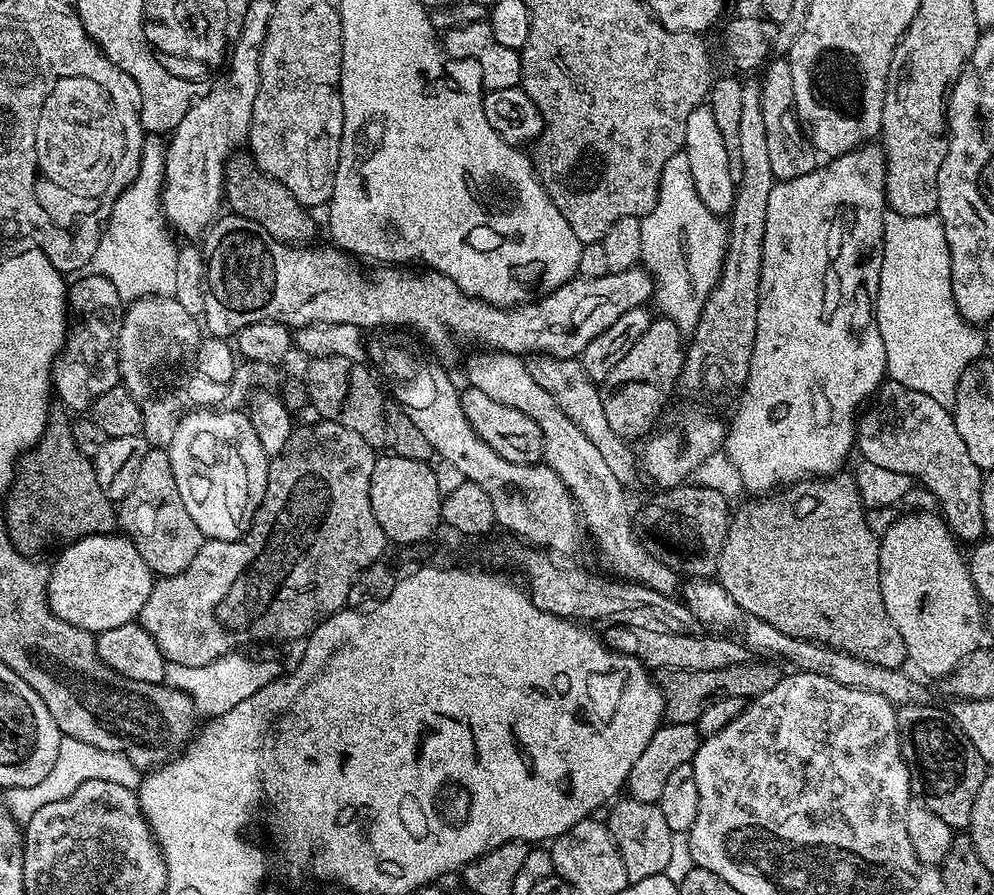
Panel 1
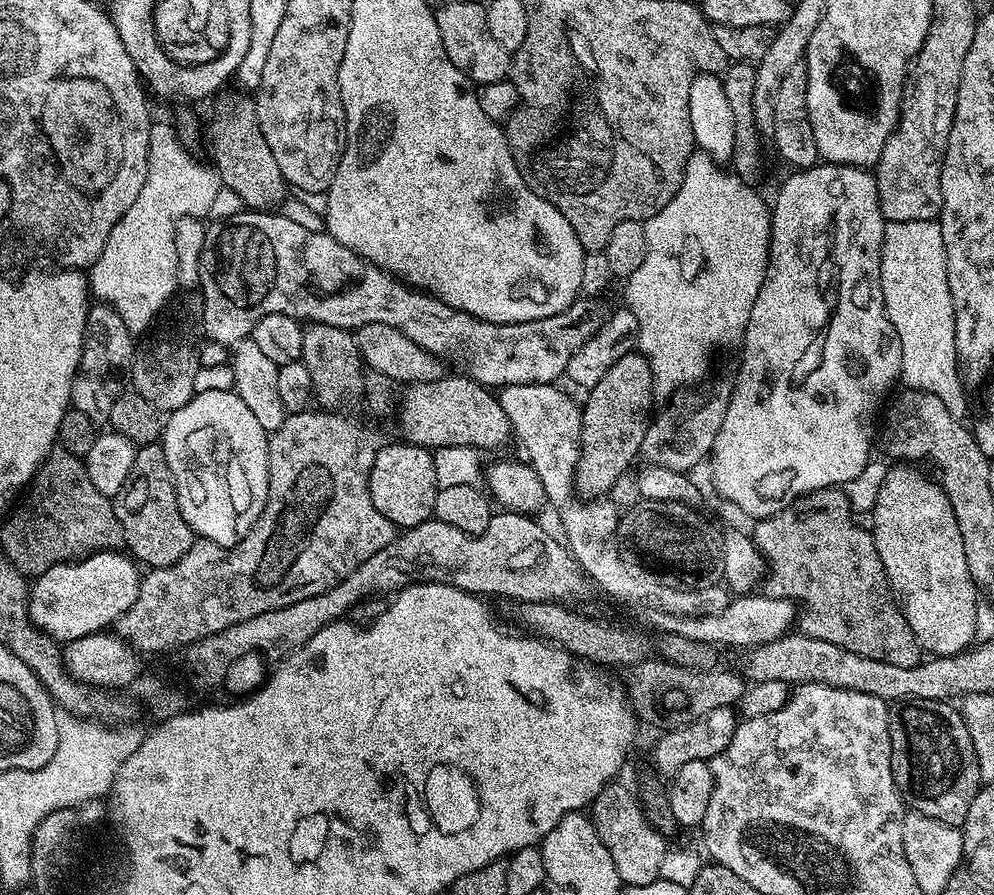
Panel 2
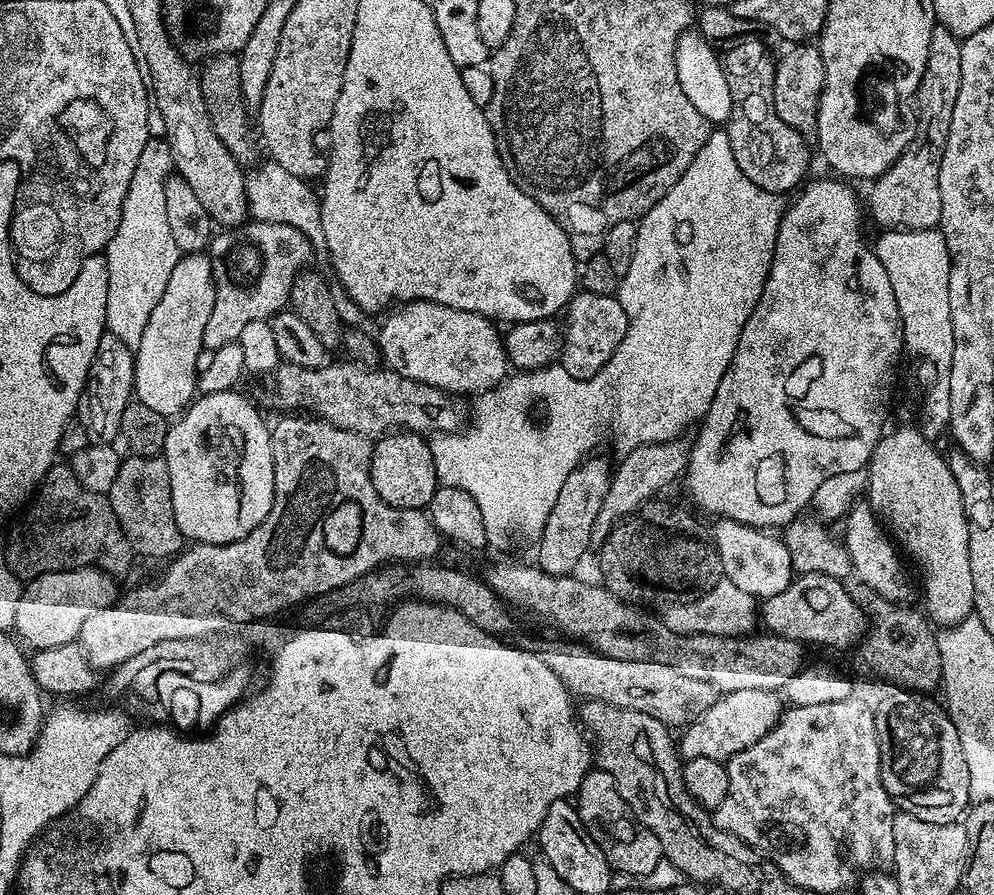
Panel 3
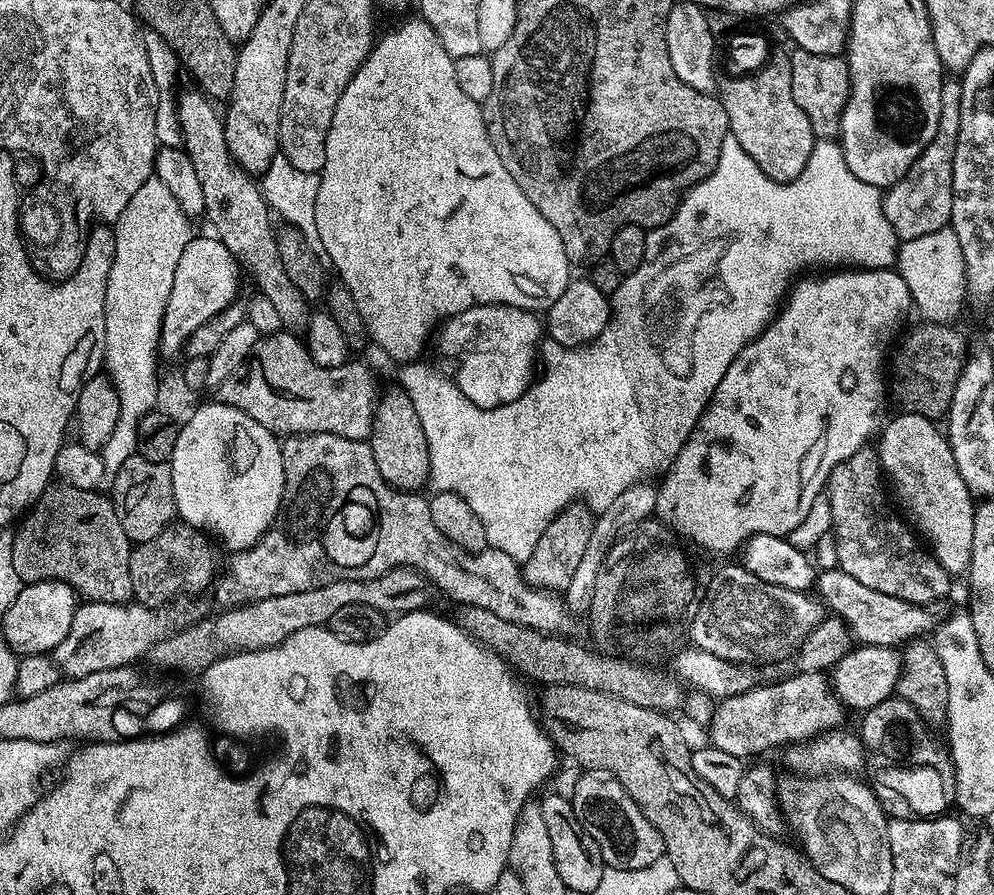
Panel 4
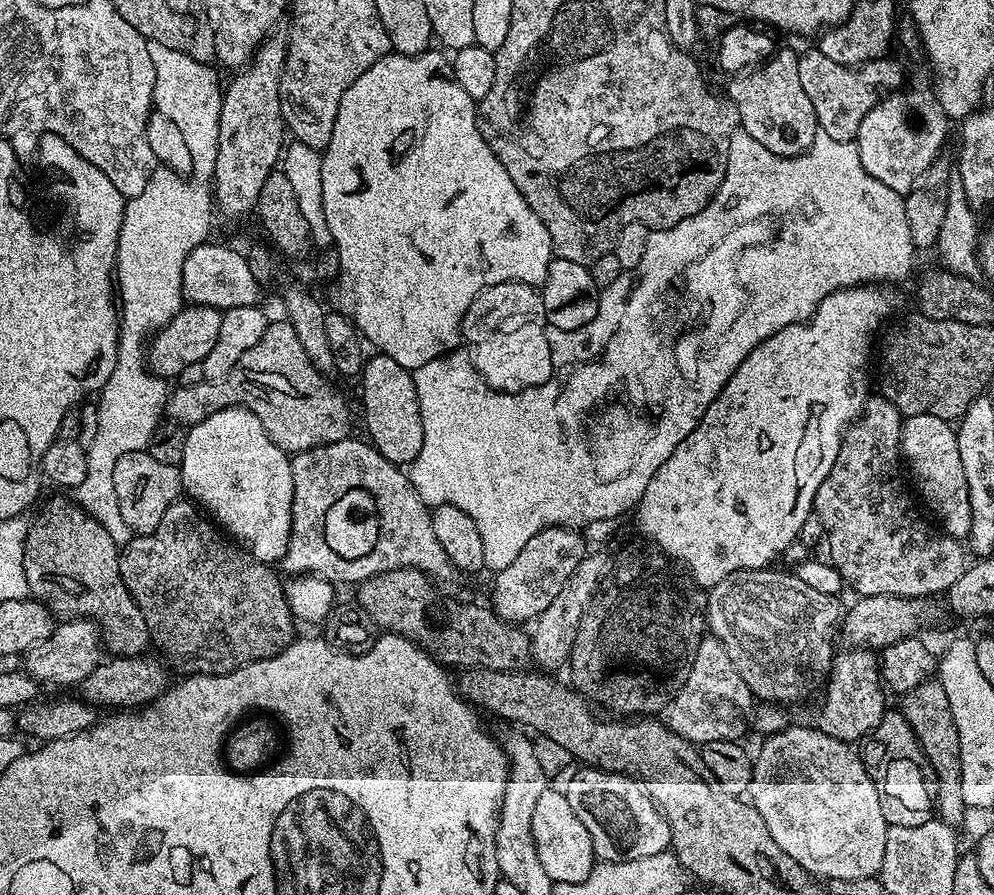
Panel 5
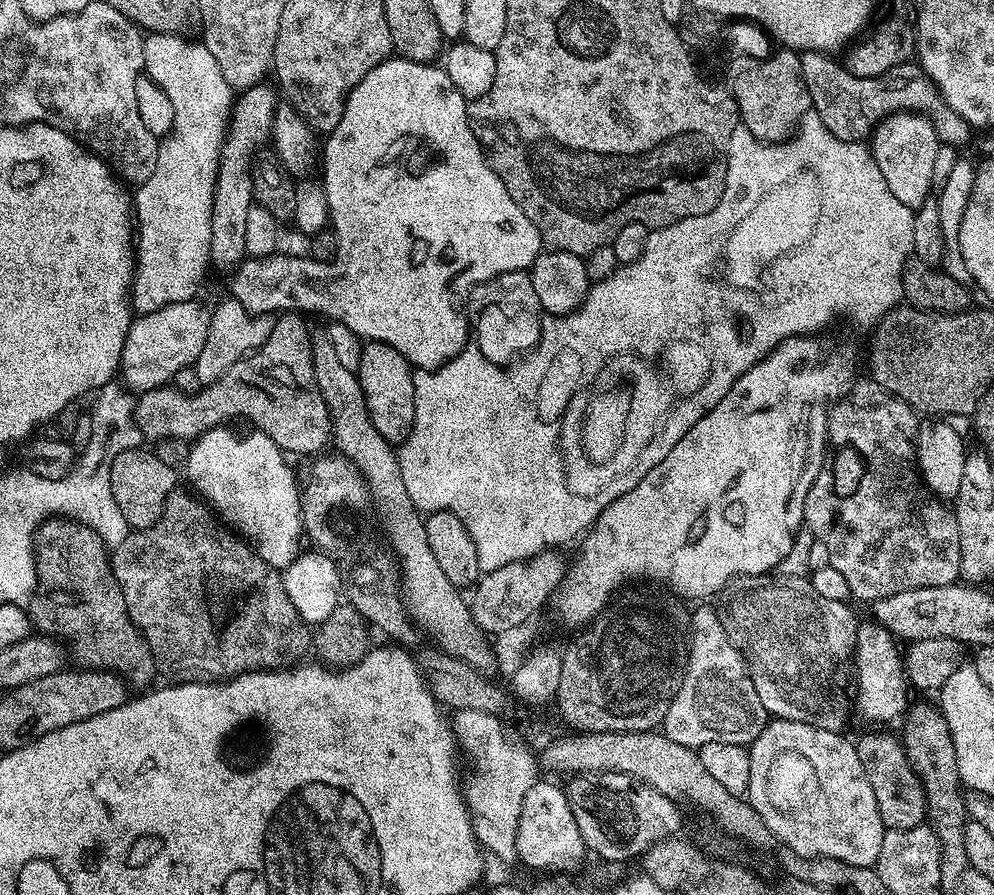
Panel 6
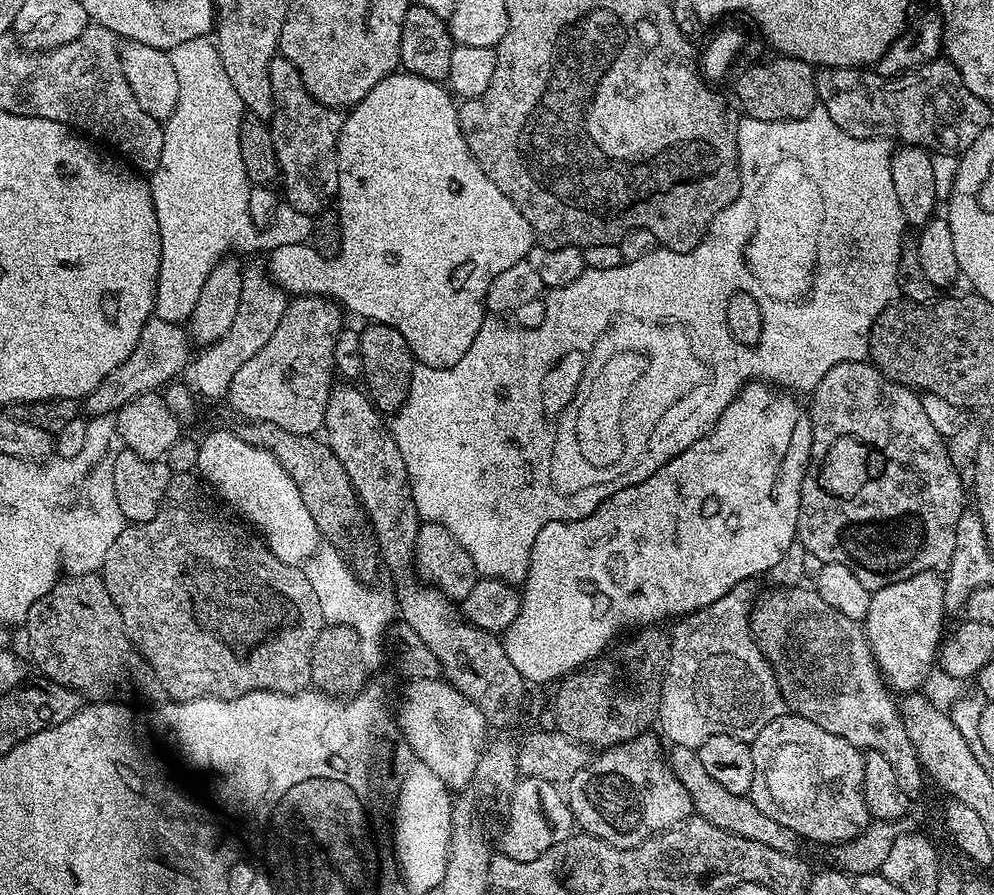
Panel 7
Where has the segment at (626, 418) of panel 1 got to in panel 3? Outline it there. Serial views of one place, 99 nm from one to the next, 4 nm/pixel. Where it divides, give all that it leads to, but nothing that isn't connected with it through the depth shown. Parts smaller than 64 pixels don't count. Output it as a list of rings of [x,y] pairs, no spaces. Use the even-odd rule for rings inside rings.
[[[593,454],[562,482],[562,490],[558,494],[558,502],[554,502],[554,510],[550,510],[550,518],[546,518],[546,526],[538,541],[540,560],[538,567],[546,574],[567,576],[575,573],[580,559],[592,548],[591,538],[594,530],[594,518],[598,518],[598,510],[602,510],[602,500],[610,490],[613,465],[601,454]]]

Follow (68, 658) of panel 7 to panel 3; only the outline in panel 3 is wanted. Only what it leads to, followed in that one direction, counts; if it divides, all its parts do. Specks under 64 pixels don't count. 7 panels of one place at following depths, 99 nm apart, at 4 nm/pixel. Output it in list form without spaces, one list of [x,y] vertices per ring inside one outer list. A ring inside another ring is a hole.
[[[63,463],[53,464],[51,470],[44,475],[27,505],[28,513],[17,522],[16,529],[9,534],[6,541],[8,564],[24,582],[47,572],[69,572],[75,568],[99,568],[113,578],[121,578],[120,576],[131,570],[134,553],[118,522],[118,514],[114,514],[114,506],[105,493],[86,490],[86,486],[78,482],[72,467]]]

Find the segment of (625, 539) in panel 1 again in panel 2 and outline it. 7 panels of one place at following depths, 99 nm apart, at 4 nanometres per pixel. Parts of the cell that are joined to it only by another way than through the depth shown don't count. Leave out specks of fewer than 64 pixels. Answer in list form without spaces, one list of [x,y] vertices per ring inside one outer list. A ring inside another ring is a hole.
[[[555,383],[508,384],[499,389],[498,399],[502,410],[506,410],[506,418],[510,418],[515,439],[520,439],[520,444],[524,447],[523,455],[527,463],[531,464],[538,478],[542,478],[547,503],[553,504],[560,515],[566,547],[580,563],[584,575],[595,587],[597,584],[606,595],[613,596],[616,600],[630,600],[639,606],[661,608],[670,614],[709,616],[718,614],[718,610],[726,610],[730,599],[727,587],[715,584],[705,588],[685,588],[676,582],[664,584],[665,577],[659,571],[651,572],[640,564],[627,564],[624,561],[624,556],[620,553],[621,541],[618,539],[621,509],[616,509],[612,498],[581,498],[576,491],[582,408],[556,387],[560,386]]]

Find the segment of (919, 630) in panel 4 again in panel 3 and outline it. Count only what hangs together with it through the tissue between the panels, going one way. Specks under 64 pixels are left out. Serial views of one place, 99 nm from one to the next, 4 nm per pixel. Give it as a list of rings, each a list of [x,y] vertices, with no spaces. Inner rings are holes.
[[[805,572],[797,575],[792,584],[776,594],[774,597],[765,599],[762,604],[762,624],[765,624],[767,631],[774,636],[799,640],[805,646],[821,644],[824,648],[852,648],[863,641],[870,628],[870,620],[860,609],[860,604],[848,593],[848,588],[843,579],[835,576],[827,576],[821,572]]]

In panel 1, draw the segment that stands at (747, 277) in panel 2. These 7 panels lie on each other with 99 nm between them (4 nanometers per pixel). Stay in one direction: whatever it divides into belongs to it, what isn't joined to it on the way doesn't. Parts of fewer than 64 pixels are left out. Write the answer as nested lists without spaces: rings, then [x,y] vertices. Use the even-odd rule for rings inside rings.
[[[677,158],[666,162],[660,179],[660,193],[654,210],[642,217],[642,254],[640,259],[646,271],[652,275],[654,285],[654,304],[661,308],[667,319],[674,321],[681,332],[688,334],[696,327],[698,318],[708,301],[708,295],[720,280],[720,271],[724,268],[724,256],[728,252],[728,225],[717,213],[711,212],[700,201],[690,174],[688,161]]]

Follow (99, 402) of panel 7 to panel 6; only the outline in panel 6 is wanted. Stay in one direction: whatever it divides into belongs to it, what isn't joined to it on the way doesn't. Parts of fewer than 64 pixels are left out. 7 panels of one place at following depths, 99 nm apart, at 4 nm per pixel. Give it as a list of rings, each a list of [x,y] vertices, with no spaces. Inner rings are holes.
[[[193,298],[144,310],[133,319],[132,330],[122,350],[119,370],[119,375],[124,376],[123,383],[133,393],[149,392],[171,385],[180,370],[195,365],[198,354],[202,354],[202,345],[206,343],[206,330],[210,330],[212,317],[209,305],[199,304],[198,301]]]

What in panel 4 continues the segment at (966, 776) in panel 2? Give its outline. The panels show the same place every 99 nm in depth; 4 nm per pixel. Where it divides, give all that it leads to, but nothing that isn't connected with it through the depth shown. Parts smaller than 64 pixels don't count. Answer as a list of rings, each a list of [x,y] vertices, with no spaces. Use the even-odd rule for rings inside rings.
[[[889,698],[878,702],[878,706],[869,708],[863,713],[861,720],[864,721],[861,722],[860,728],[858,727],[858,735],[866,757],[869,776],[867,779],[885,813],[897,820],[945,815],[947,808],[944,807],[955,798],[955,774],[952,761],[946,755],[945,749],[943,747],[940,749],[939,742],[932,737],[933,729],[925,724],[918,710],[914,710],[910,702]]]

